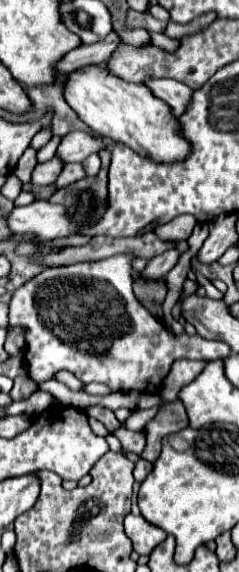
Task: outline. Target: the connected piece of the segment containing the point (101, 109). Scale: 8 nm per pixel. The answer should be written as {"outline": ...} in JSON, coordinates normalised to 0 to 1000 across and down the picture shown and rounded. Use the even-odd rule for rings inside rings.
{"outline":[[[368,114],[360,121],[318,121],[310,128],[293,128],[276,135],[268,145],[276,156],[276,180],[318,194],[318,201],[418,240],[460,240],[494,250],[536,253],[544,260],[561,260],[569,267],[603,271],[603,274],[636,274],[644,281],[753,281],[762,274],[787,271],[795,253],[787,247],[770,247],[770,240],[745,240],[745,212],[736,205],[711,198],[711,191],[628,163],[628,156],[594,145],[536,145],[510,142],[502,135],[452,128],[444,121],[427,121],[418,114]]]}

